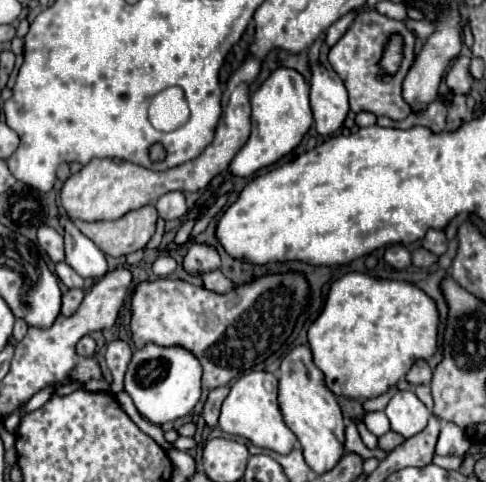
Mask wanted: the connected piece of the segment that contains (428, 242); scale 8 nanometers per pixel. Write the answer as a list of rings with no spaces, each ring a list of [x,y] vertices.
[[[428,229],[426,237],[422,239],[422,247],[432,251],[434,255],[446,253],[446,235],[440,229]]]

